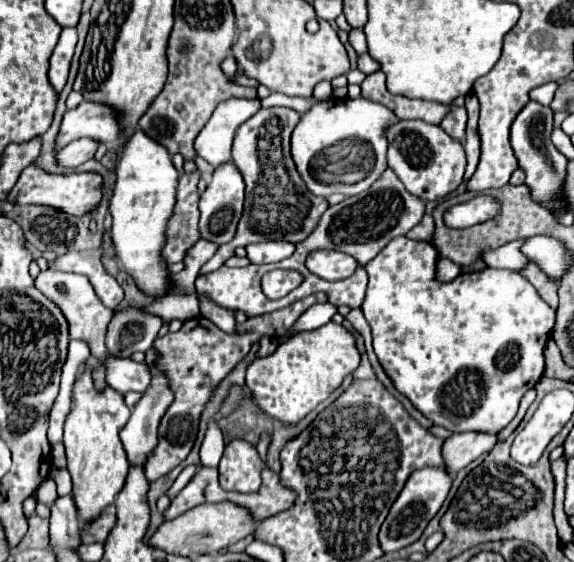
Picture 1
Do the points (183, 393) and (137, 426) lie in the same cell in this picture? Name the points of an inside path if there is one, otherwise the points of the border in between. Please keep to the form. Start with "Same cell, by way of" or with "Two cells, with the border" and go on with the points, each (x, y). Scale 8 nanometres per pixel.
Two cells, with the border (145, 465), (149, 454), (158, 444), (159, 422), (173, 401), (173, 393), (169, 388), (167, 377), (162, 372), (159, 372), (155, 365)

